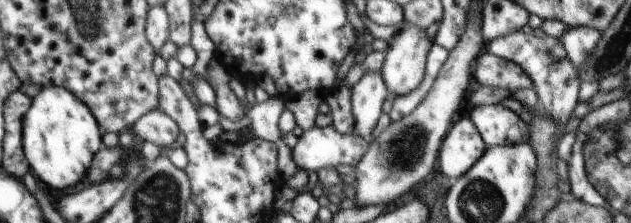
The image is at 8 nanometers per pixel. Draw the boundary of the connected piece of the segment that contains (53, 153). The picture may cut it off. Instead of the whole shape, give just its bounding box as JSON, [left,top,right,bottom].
[22,85,103,191]

